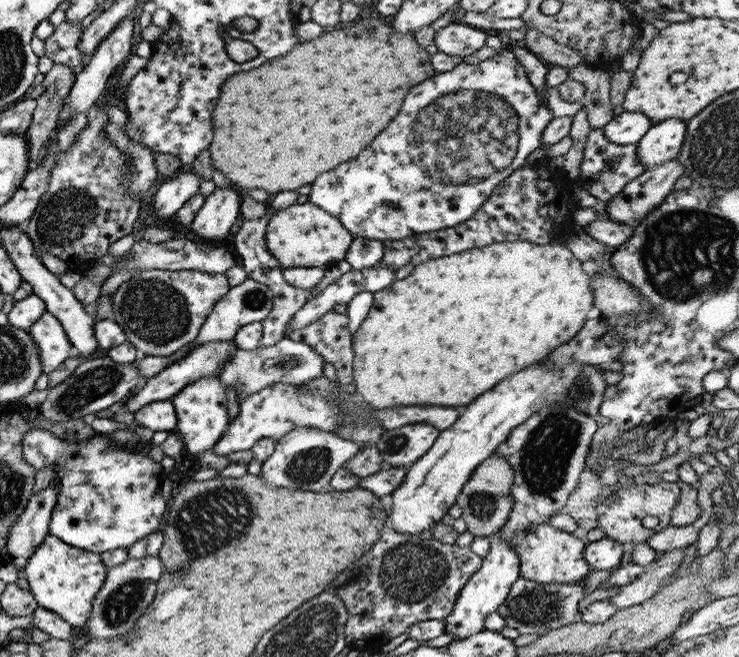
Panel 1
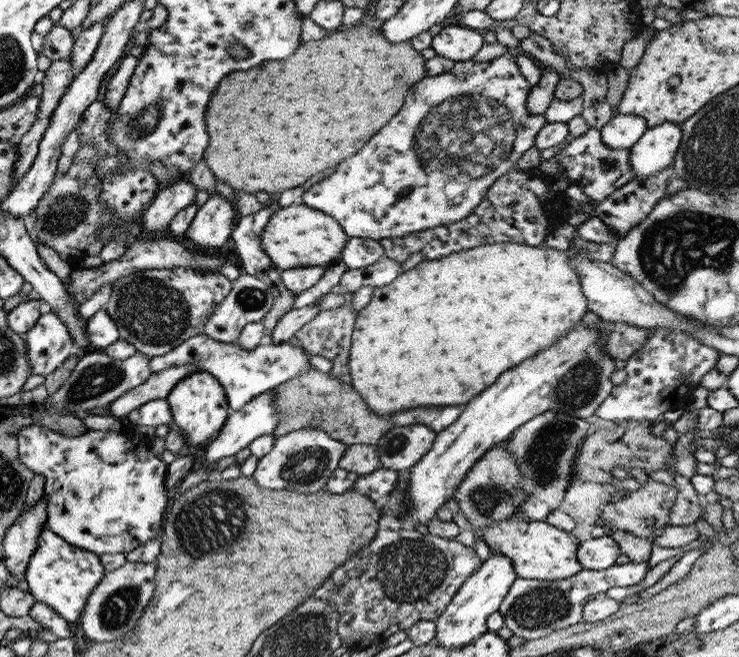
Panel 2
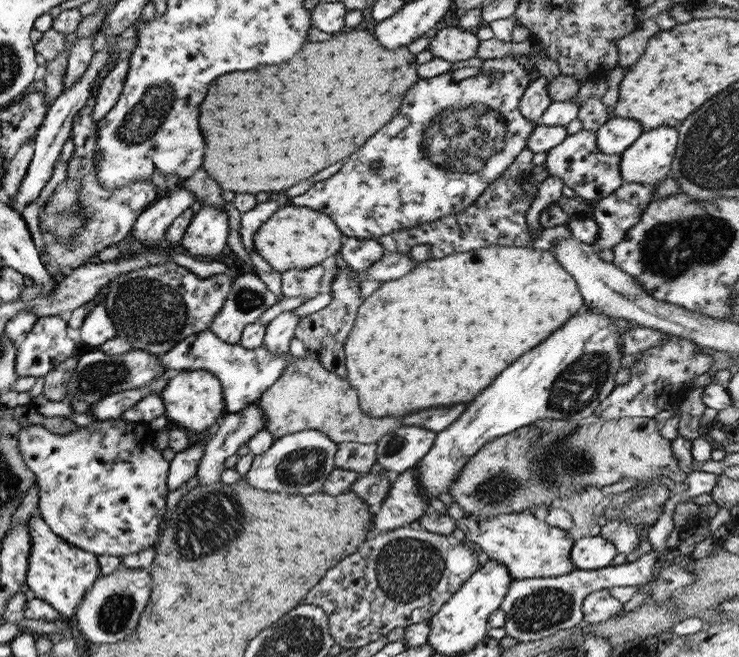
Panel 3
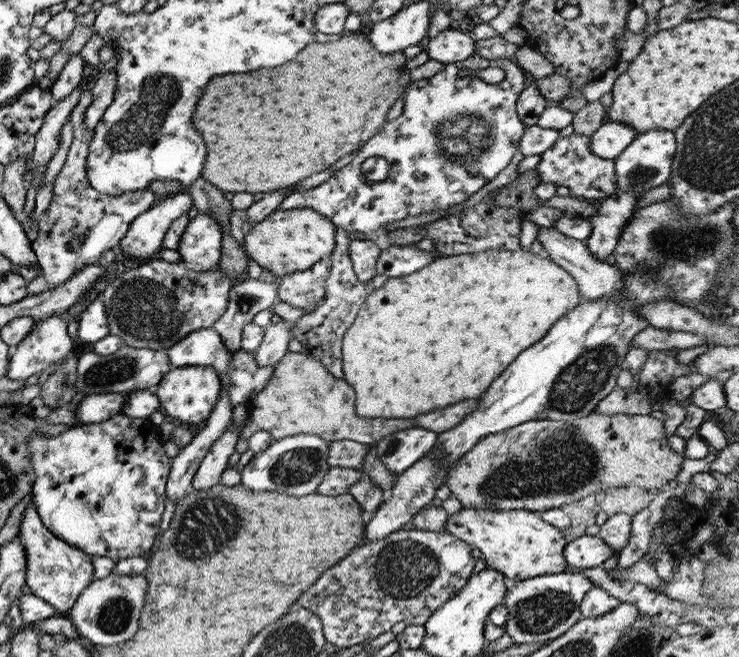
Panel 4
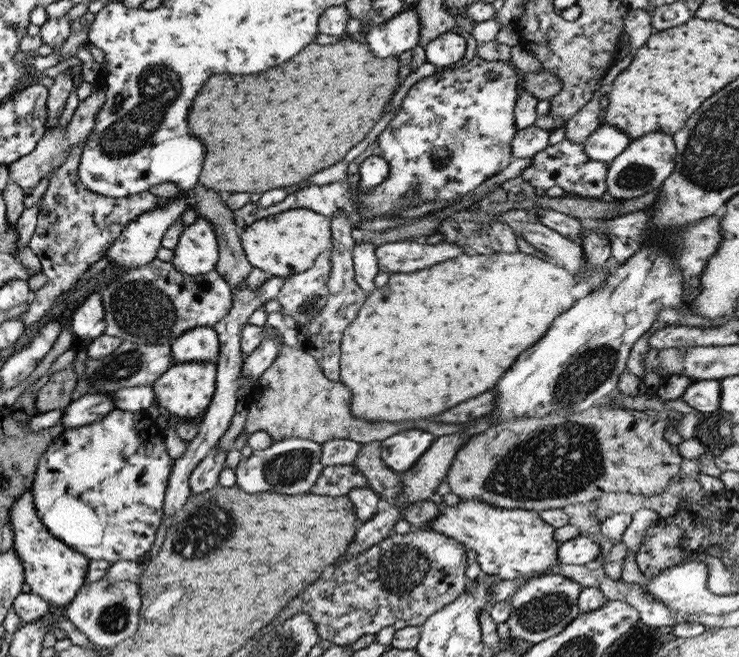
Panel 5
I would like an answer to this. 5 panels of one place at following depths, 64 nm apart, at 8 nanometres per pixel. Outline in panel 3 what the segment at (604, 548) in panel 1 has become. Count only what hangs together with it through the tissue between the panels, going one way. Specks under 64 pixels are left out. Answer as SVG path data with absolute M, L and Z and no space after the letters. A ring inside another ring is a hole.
M586 536L574 541L571 561L576 569L595 571L620 560L616 547L603 536Z

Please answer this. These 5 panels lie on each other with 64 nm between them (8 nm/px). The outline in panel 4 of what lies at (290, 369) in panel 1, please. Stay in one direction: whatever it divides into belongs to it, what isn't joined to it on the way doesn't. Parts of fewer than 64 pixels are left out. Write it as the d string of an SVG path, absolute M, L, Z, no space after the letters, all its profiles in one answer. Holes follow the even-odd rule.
M212 327L190 332L180 342L171 346L168 352L172 368L200 365L216 369L222 380L223 388L228 391L233 408L238 406L238 404L249 405L249 401L268 384L273 373L273 366L275 365L269 364L262 368L257 365L252 352L246 352L242 349L238 350L236 357L234 357L231 350L225 347L221 336Z

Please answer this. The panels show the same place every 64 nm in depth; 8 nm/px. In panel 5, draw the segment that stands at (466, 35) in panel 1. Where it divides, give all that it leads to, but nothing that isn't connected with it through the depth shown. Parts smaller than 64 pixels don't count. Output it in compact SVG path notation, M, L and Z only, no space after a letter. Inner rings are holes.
M456 31L440 34L425 47L426 61L439 69L455 64L466 54L466 40Z

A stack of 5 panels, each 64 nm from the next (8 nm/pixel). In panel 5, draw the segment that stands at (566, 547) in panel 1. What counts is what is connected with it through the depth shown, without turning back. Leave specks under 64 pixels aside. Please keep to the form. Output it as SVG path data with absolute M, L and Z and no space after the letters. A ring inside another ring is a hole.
M460 499L456 506L442 506L440 516L430 524L430 528L434 532L445 534L448 538L453 538L461 542L466 549L476 551L476 562L481 566L481 574L496 576L502 579L516 580L520 576L532 576L539 572L544 575L548 569L553 569L561 564L557 559L558 543L554 541L554 527L543 522L540 514L535 511L526 511L520 508L504 509L492 507L482 502L468 502L468 500Z

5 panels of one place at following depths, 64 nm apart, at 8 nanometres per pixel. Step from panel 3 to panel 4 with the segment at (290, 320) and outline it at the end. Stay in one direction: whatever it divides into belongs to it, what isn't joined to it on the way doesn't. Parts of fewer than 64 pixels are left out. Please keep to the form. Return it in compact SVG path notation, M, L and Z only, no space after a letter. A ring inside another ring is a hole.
M283 318L265 327L263 341L253 353L258 366L264 368L269 364L276 364L288 353L288 342L292 338L291 330Z

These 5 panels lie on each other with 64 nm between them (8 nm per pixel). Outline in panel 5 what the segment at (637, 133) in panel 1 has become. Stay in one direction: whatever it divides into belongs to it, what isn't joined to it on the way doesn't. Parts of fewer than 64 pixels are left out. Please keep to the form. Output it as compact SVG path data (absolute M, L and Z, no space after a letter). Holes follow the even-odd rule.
M610 124L598 127L586 140L585 153L590 160L611 163L630 144L631 138Z

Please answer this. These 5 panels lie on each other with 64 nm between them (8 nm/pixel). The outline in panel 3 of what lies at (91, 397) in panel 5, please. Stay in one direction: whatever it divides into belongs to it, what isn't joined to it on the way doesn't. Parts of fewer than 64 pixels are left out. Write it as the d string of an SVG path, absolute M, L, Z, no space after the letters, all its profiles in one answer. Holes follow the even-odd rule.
M172 370L165 372L159 376L154 382L142 388L125 390L113 395L108 395L98 399L90 405L89 414L97 420L117 419L124 417L124 413L128 408L132 408L144 396L158 395L161 396L163 388L166 386L167 380L171 379Z

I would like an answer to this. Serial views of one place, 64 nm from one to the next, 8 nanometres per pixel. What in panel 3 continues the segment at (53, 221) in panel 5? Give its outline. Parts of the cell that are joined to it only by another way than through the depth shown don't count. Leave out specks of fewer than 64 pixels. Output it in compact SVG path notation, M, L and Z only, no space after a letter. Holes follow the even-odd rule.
M94 100L88 101L88 104L76 113L74 117L74 124L71 130L71 139L74 143L74 152L72 153L68 168L67 178L71 180L79 180L81 187L77 190L79 192L79 201L81 204L81 212L83 212L83 229L79 230L78 238L72 244L62 244L58 242L54 236L45 236L44 248L46 248L45 256L46 262L43 262L48 272L56 281L61 281L66 277L66 272L69 268L78 268L85 265L94 256L104 248L119 244L126 236L134 222L142 212L144 212L160 195L154 185L147 180L133 180L128 186L106 190L97 179L97 164L95 164L95 140L98 133L98 120L92 118L94 112Z

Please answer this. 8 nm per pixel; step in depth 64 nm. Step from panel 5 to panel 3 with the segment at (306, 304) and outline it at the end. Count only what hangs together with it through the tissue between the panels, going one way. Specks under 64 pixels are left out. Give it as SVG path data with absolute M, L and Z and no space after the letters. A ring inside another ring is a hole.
M322 265L283 272L281 273L281 293L286 298L296 298L296 296L314 298L322 291L320 280L324 273Z

